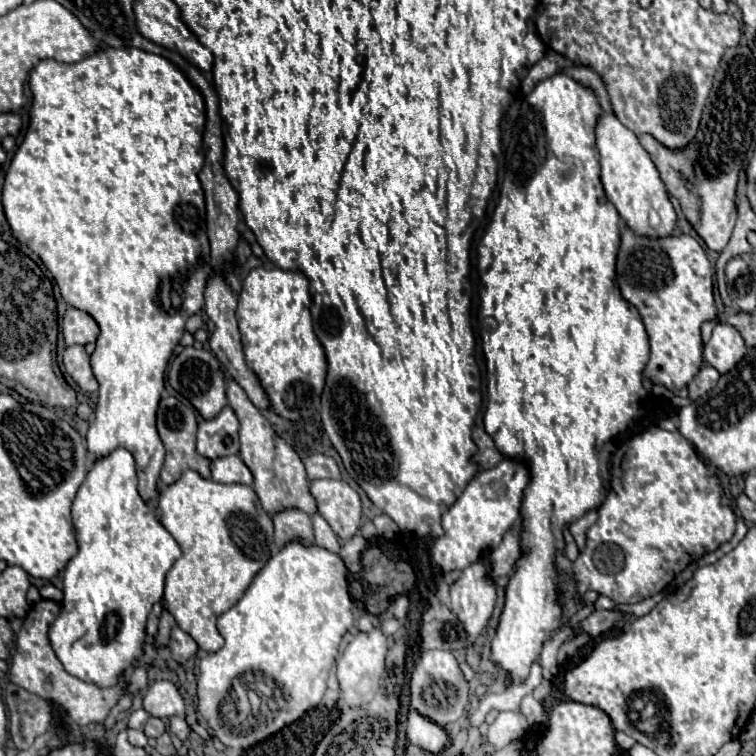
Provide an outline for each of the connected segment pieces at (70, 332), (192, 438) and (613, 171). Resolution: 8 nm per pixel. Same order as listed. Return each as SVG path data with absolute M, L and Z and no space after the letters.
M70 307L64 315L64 341L66 345L86 345L86 343L96 343L98 339L98 323L80 309Z
M164 395L160 399L160 409L158 409L156 419L158 419L160 439L166 447L166 459L164 459L164 467L160 471L162 483L166 483L166 485L174 483L186 469L194 469L204 479L208 479L210 477L210 461L196 451L196 413L194 413L194 407L184 399Z
M604 115L596 125L596 147L600 153L600 179L604 191L618 209L626 227L642 237L670 237L676 227L676 211L668 199L658 169L654 167L646 149L640 145L638 137L614 115Z

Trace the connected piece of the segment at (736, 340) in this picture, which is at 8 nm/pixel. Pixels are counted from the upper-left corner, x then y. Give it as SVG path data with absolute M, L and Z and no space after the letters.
M720 321L712 331L710 341L704 345L704 361L714 369L718 369L720 373L726 373L744 355L746 355L746 345L740 333L732 325Z

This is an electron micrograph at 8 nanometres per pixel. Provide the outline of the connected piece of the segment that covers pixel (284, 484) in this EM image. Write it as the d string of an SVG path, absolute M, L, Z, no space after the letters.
M234 379L228 381L226 397L228 397L228 405L236 411L238 419L240 419L240 457L254 475L252 489L256 491L262 507L268 513L276 513L276 511L282 511L288 507L298 507L304 513L314 515L316 499L310 495L308 475L304 471L304 465L302 465L298 453L282 437L276 435L276 431L272 429L268 419L250 403L248 395Z

